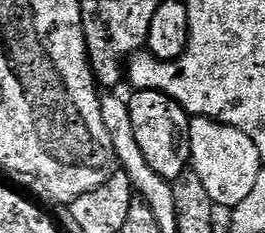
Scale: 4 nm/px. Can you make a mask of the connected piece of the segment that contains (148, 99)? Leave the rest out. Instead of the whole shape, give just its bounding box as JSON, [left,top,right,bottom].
[129,90,191,183]

